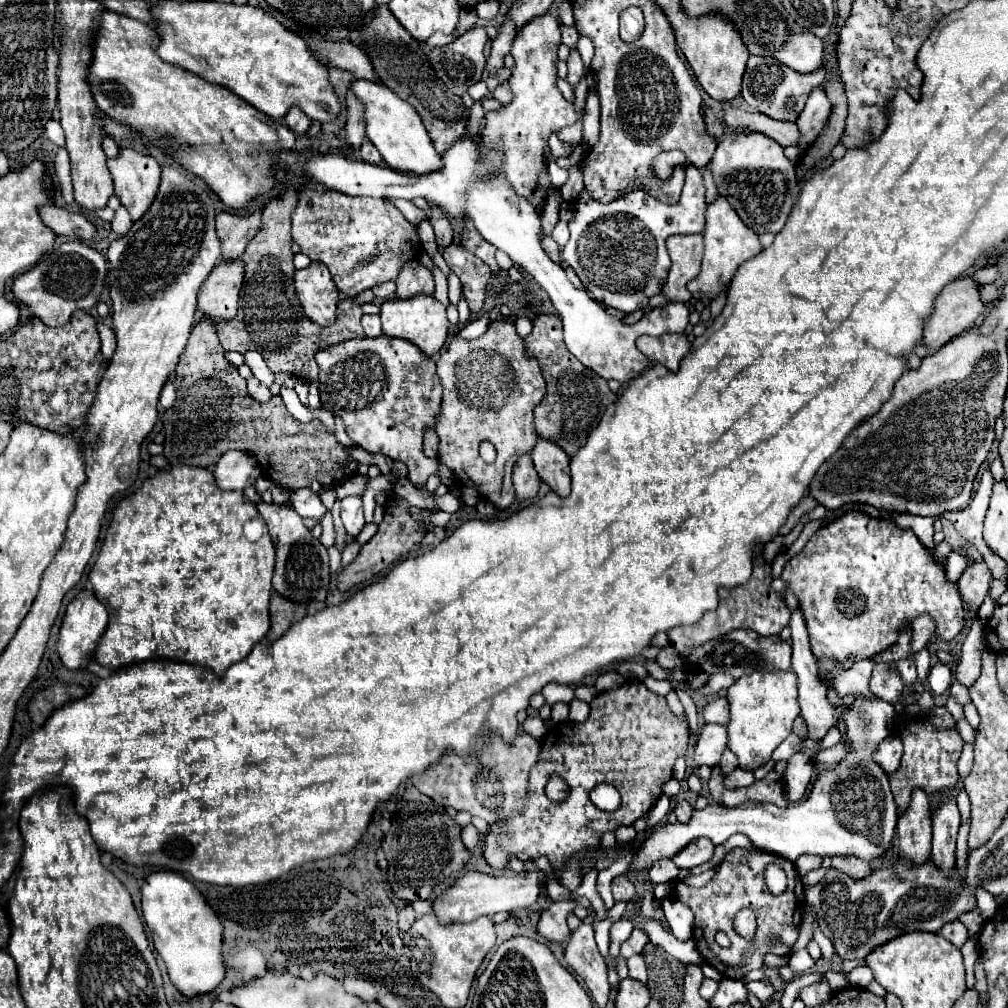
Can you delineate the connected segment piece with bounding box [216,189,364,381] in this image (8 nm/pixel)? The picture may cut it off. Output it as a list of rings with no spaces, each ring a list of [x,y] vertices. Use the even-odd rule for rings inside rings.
[[[288,189],[284,195],[270,199],[262,211],[262,229],[248,243],[242,253],[246,265],[244,285],[240,291],[240,309],[232,321],[222,321],[216,325],[220,345],[226,351],[258,351],[266,365],[274,371],[286,371],[302,381],[318,379],[318,365],[314,353],[326,349],[340,341],[352,337],[364,337],[360,319],[362,319],[362,299],[344,299],[338,309],[338,317],[330,327],[320,327],[316,323],[302,323],[306,315],[294,291],[294,263],[292,263],[292,237],[290,237],[290,215],[296,207],[298,191]]]

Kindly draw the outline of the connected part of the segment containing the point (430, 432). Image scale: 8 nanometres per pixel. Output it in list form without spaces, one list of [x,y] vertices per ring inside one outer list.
[[[428,427],[424,431],[424,453],[428,457],[438,457],[438,435],[436,435],[434,427]]]

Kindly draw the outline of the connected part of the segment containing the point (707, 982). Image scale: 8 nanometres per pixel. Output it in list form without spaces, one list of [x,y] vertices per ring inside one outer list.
[[[704,979],[702,981],[702,985],[700,985],[700,997],[702,999],[710,1001],[716,991],[718,991],[718,981],[714,981],[714,979]]]

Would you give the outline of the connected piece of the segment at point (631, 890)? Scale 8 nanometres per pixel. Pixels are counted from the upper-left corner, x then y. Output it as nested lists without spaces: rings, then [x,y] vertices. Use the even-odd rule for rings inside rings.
[[[618,875],[612,881],[612,895],[614,895],[616,901],[622,901],[622,899],[624,901],[632,901],[636,897],[636,887],[630,883],[628,877]]]

